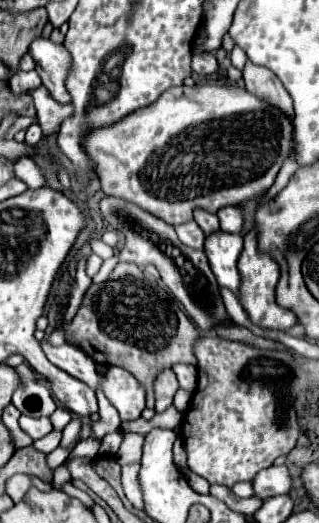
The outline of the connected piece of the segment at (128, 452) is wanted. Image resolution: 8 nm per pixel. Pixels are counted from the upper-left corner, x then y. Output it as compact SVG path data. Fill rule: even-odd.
M122 431L124 435L124 443L120 445L118 451L118 463L120 465L128 465L128 463L138 463L140 455L142 455L142 443L144 443L144 435L138 433L130 433L130 431Z

